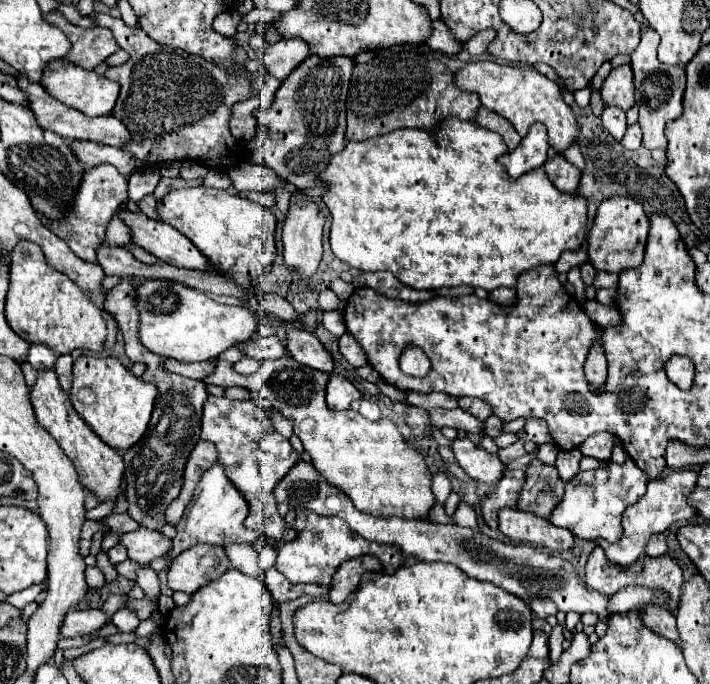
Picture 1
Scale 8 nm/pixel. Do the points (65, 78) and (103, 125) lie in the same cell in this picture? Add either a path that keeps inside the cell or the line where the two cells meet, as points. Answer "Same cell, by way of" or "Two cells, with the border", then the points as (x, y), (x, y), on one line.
Two cells, with the border (40, 83), (46, 89), (46, 92), (49, 92), (54, 98), (81, 110), (88, 116), (111, 115)

